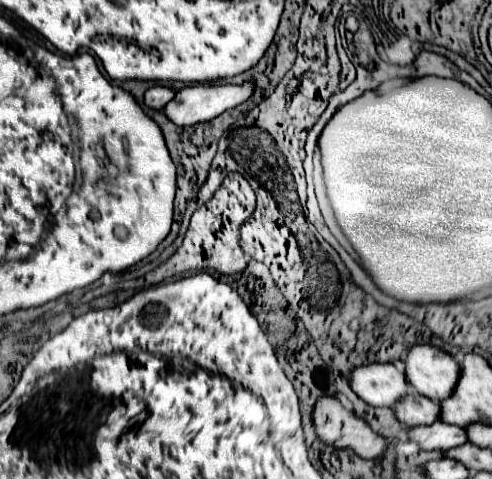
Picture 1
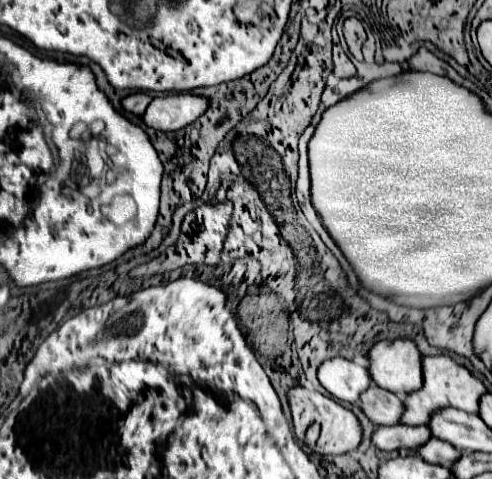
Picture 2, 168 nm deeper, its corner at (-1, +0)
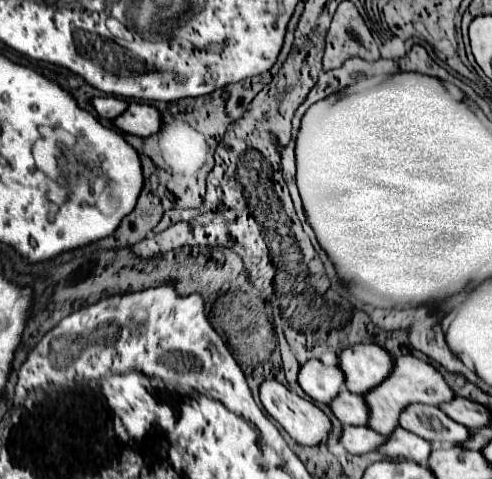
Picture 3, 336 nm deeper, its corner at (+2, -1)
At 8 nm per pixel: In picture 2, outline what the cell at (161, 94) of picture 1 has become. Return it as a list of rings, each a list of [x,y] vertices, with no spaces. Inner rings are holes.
[[[135,92],[135,94],[129,94],[127,98],[121,100],[121,108],[131,112],[131,114],[137,114],[141,116],[147,108],[147,104],[151,102],[151,96],[147,96],[145,92]]]

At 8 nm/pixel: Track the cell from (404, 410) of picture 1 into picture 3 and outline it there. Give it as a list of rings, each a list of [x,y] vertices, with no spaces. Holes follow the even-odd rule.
[[[346,387],[332,399],[330,407],[344,425],[366,425],[370,421],[370,409],[364,395],[352,393]]]

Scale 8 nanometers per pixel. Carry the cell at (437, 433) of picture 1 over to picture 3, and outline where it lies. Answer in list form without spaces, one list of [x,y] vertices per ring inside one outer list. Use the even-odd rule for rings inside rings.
[[[344,427],[342,445],[350,453],[368,453],[376,451],[380,445],[386,443],[386,435],[370,429],[370,427]]]

